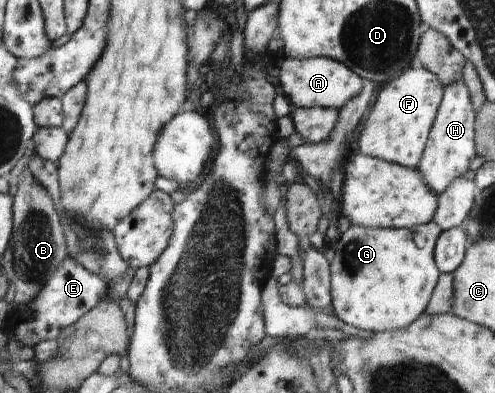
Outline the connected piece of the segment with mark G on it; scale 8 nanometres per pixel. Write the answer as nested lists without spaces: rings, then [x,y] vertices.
[[[433,221],[410,228],[365,228],[351,224],[334,247],[331,303],[335,315],[357,329],[397,331],[407,328],[428,309],[440,279],[436,242],[443,229]]]

